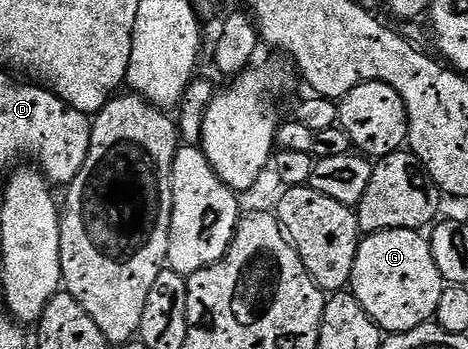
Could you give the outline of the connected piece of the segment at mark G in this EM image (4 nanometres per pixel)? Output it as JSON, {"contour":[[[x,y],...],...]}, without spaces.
{"contour":[[[378,231],[359,242],[352,293],[386,333],[401,333],[429,324],[438,314],[444,280],[422,231]]]}

